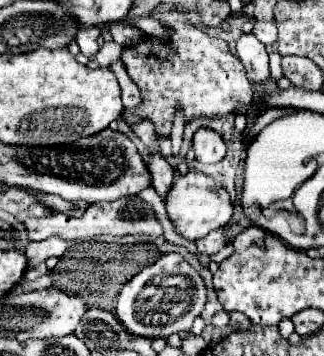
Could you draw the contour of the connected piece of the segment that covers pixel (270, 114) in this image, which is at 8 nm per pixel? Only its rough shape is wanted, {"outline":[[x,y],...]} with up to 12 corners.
{"outline":[[267,108],[251,126],[249,136],[273,120],[293,114],[293,108]]}

